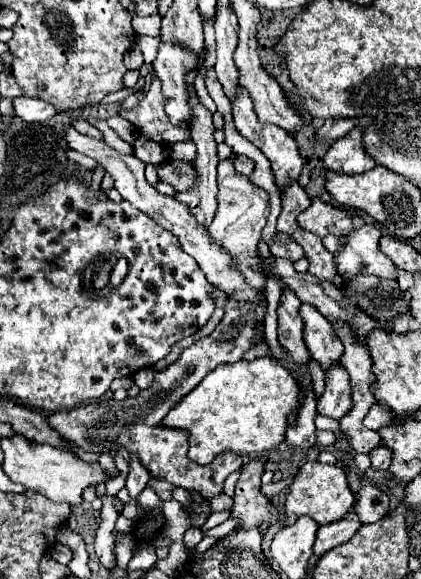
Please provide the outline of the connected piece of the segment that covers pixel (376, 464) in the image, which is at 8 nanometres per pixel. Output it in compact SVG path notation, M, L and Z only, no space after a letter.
M386 446L374 448L368 456L372 460L372 470L388 470L390 460L392 460L392 452Z

